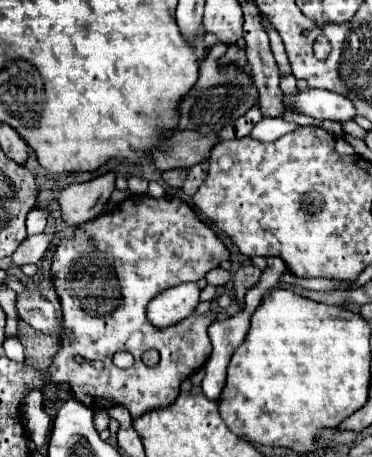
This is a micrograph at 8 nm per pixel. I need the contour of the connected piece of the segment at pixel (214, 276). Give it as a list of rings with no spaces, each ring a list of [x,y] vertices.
[[[213,268],[213,270],[209,270],[207,272],[207,282],[211,284],[211,286],[225,286],[229,280],[231,280],[231,272],[229,270],[223,270],[223,268]]]

